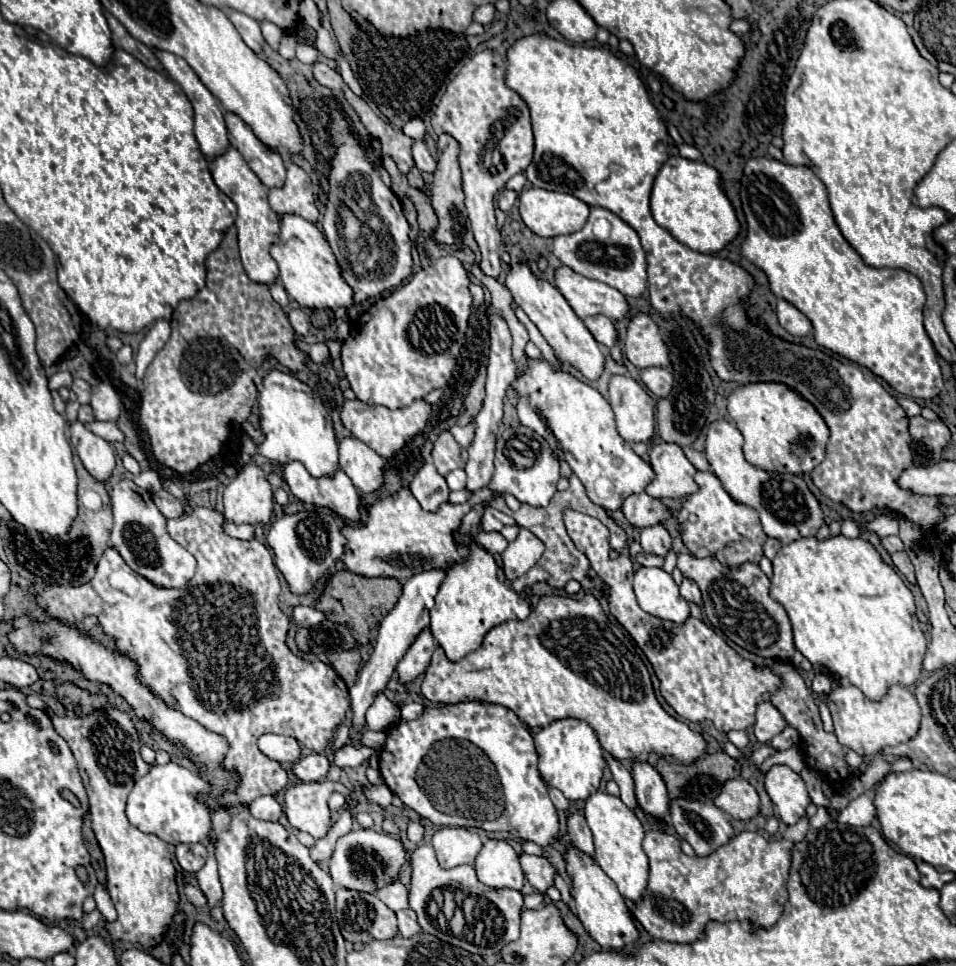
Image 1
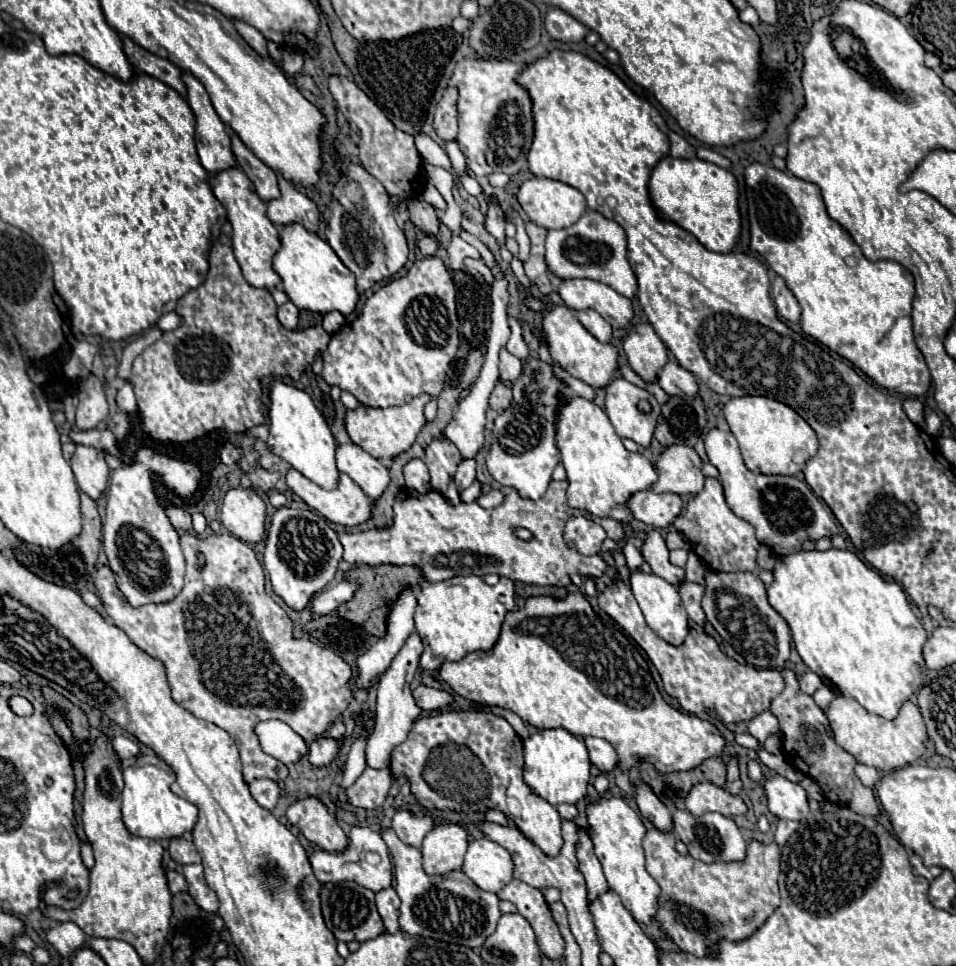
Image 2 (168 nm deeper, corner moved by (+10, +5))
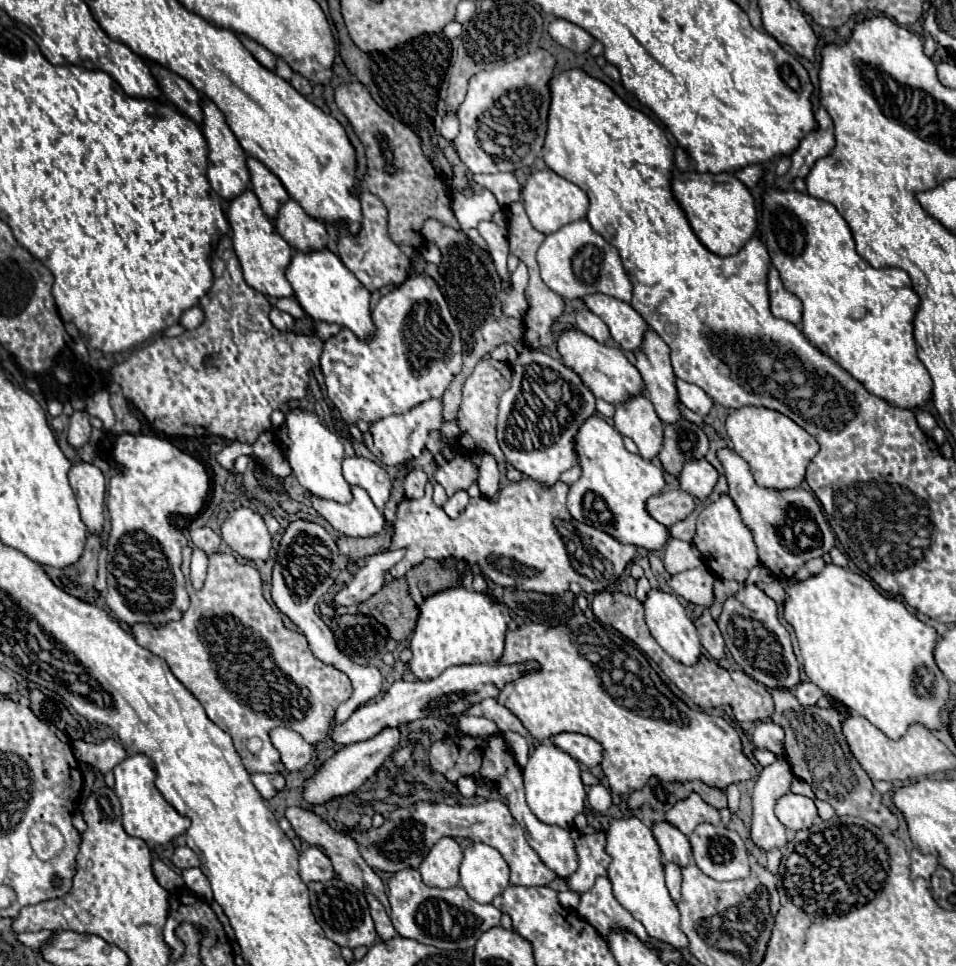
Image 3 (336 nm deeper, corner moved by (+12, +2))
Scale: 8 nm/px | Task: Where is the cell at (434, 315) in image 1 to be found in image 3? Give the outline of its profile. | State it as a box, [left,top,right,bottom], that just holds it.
[320,273,462,423]

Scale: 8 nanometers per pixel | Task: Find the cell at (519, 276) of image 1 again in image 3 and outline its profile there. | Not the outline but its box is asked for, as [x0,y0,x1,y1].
[556,329,642,405]

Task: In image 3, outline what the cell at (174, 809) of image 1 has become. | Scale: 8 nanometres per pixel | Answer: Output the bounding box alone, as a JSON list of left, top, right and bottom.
[114,755,190,845]

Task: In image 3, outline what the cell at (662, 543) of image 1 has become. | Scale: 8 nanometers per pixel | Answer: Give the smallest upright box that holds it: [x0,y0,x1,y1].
[668,565,714,607]

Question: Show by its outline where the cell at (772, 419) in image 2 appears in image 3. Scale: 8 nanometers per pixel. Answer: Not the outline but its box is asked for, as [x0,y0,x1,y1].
[726,407,820,489]

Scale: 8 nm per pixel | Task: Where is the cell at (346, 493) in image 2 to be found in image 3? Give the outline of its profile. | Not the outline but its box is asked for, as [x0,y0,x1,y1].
[308,487,384,537]

